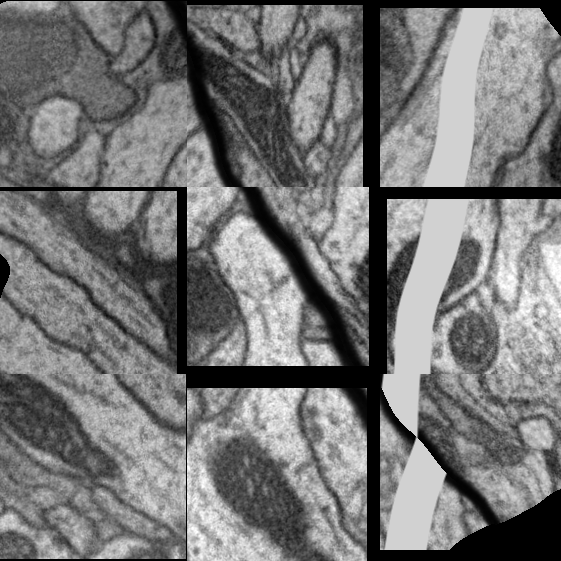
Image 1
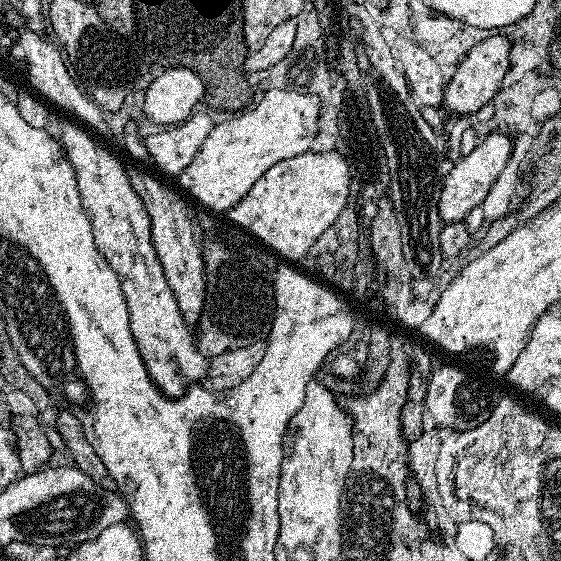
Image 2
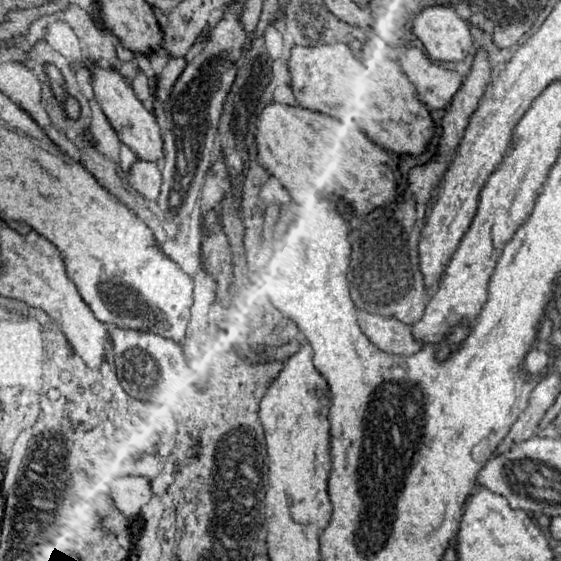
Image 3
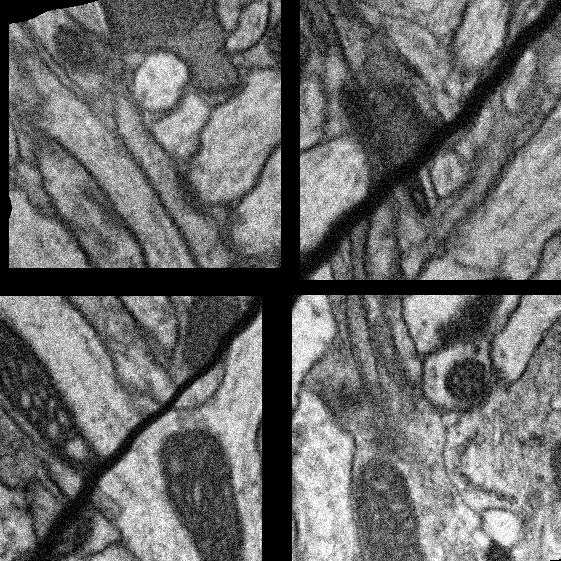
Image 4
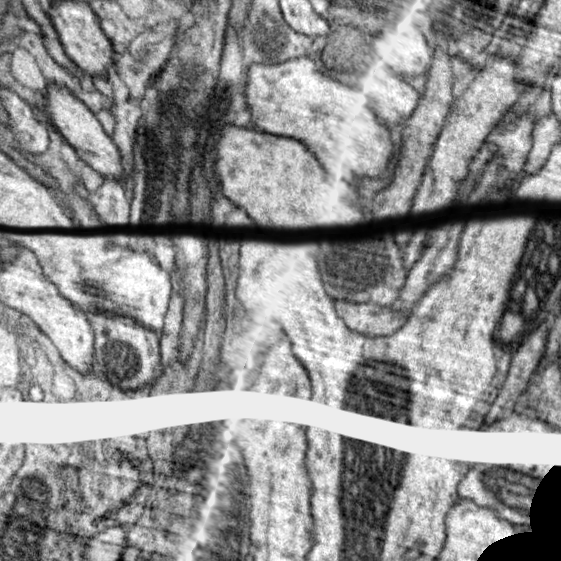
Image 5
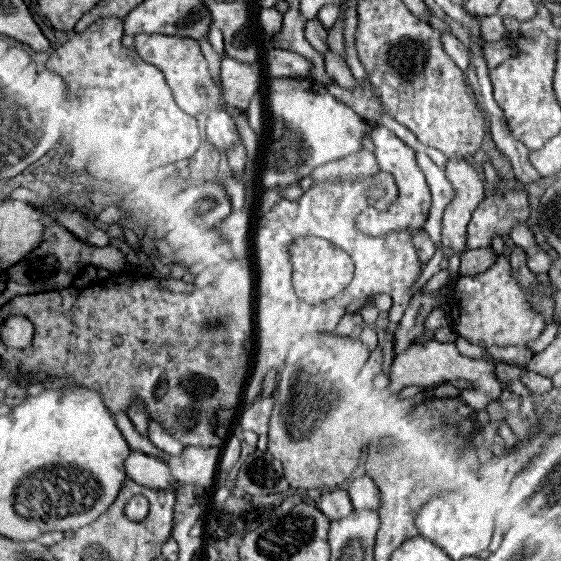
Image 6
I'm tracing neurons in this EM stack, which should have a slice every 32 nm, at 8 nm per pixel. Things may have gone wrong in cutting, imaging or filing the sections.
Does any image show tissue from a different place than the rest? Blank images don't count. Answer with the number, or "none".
6

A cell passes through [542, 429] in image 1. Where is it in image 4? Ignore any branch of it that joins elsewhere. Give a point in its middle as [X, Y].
[504, 529]

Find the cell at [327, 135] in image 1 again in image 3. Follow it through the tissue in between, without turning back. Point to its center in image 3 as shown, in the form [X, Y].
[127, 158]

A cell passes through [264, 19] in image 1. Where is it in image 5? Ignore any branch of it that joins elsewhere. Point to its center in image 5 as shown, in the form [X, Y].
[83, 41]

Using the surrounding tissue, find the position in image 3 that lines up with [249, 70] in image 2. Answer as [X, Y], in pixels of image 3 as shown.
[364, 26]

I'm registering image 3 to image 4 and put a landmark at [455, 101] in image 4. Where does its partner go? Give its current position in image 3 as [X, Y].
[158, 76]

